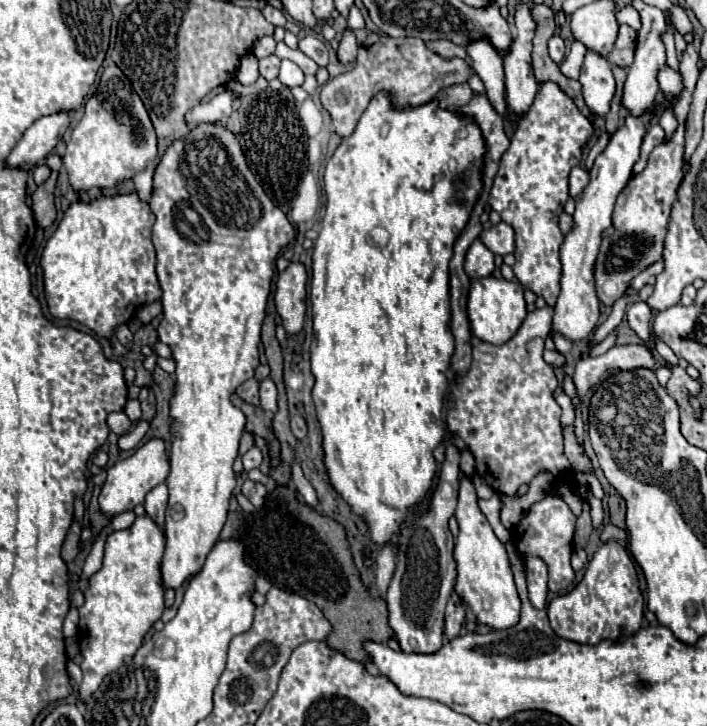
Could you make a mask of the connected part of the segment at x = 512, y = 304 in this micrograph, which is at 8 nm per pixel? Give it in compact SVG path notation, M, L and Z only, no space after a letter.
M496 277L474 281L468 295L468 319L470 319L472 333L478 339L488 341L492 345L502 345L510 341L528 313L522 293L524 293L524 287L516 281L506 281L506 279L496 279Z

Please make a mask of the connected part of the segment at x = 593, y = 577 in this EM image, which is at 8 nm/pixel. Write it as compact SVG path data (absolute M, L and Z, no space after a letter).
M616 541L604 543L590 559L584 579L574 587L574 591L554 597L546 611L558 637L582 645L596 645L602 639L618 641L620 637L634 635L644 619L644 599L636 567L626 549Z

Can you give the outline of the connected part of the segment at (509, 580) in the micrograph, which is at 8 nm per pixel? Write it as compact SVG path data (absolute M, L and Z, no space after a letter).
M460 477L460 493L458 507L454 513L458 521L458 537L454 545L454 561L456 561L456 585L454 591L462 595L466 605L476 613L478 621L496 629L508 629L518 623L520 617L520 599L516 593L510 561L506 547L496 539L488 519L478 507L478 495L470 477Z

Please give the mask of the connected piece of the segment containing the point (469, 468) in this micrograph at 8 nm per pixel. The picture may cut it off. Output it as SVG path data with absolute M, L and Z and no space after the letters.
M468 449L462 451L462 459L460 459L460 467L466 475L474 475L476 473L476 463L474 463L474 455L470 455Z

